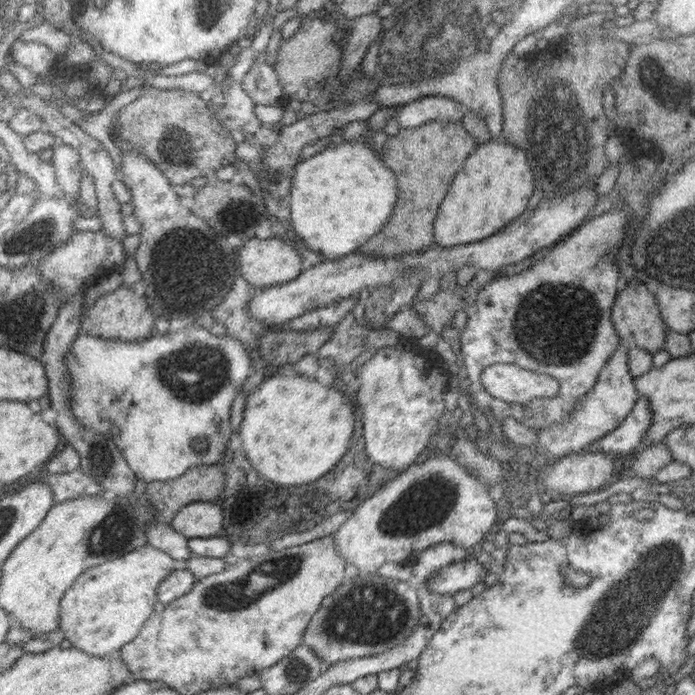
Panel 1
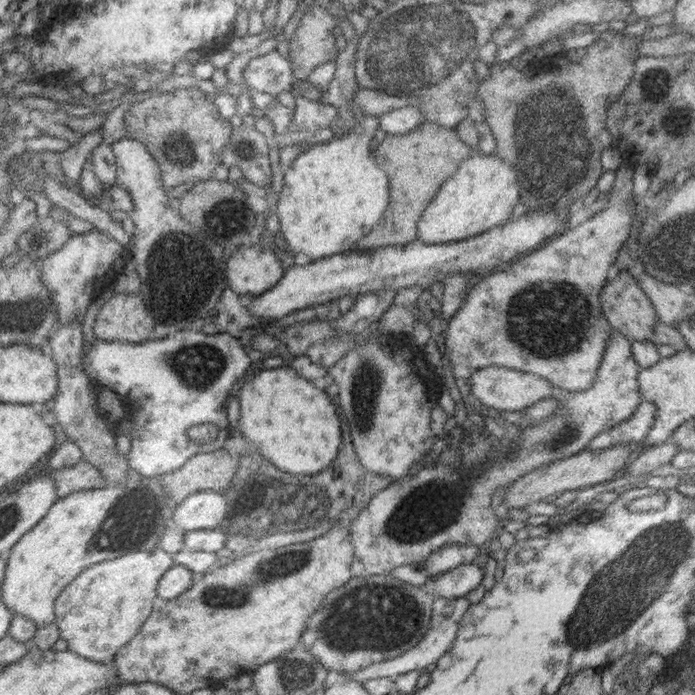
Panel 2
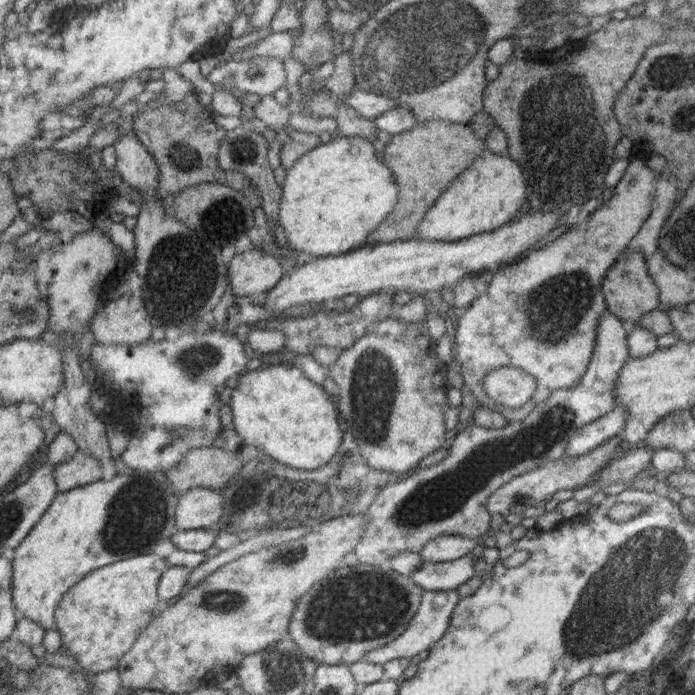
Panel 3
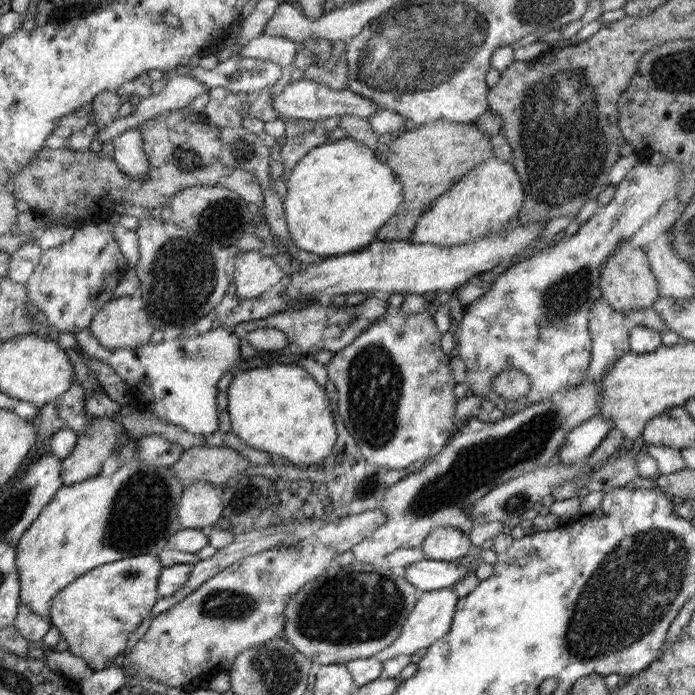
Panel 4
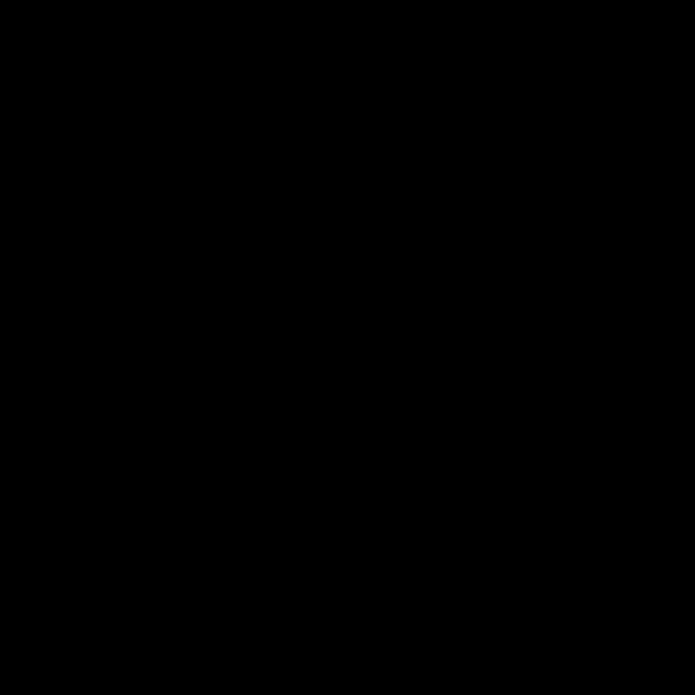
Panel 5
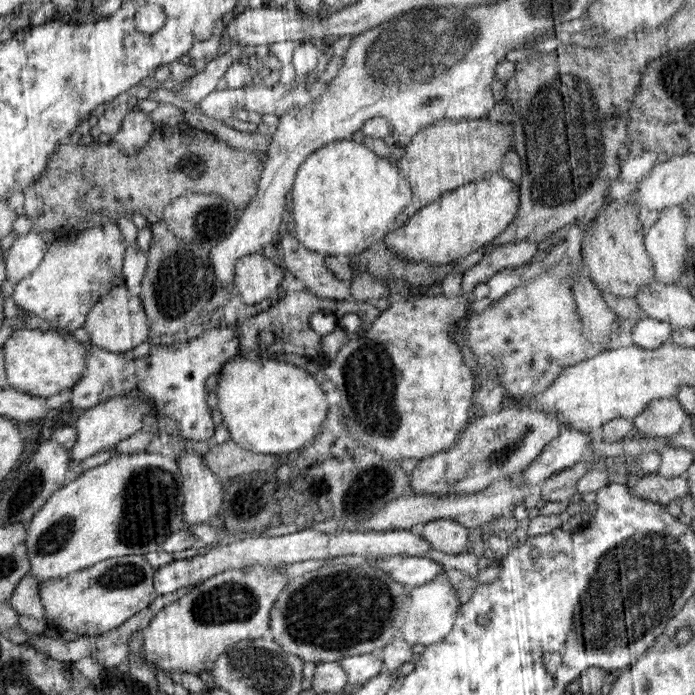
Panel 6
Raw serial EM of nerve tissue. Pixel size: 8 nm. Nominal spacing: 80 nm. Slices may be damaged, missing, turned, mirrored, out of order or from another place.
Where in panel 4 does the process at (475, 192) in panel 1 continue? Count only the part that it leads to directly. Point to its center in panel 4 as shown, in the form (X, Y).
(482, 202)

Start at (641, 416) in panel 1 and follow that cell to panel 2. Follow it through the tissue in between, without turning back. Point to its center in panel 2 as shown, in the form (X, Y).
(634, 430)

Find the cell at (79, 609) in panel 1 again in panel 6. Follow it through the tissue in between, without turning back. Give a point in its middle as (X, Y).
(90, 602)

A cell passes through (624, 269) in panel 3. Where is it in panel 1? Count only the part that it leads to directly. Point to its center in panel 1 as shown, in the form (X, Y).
(636, 316)

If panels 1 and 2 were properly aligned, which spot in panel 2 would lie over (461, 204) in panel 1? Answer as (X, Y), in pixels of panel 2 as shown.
(449, 204)

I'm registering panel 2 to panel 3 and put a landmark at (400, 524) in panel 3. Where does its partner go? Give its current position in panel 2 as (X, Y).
(401, 529)

